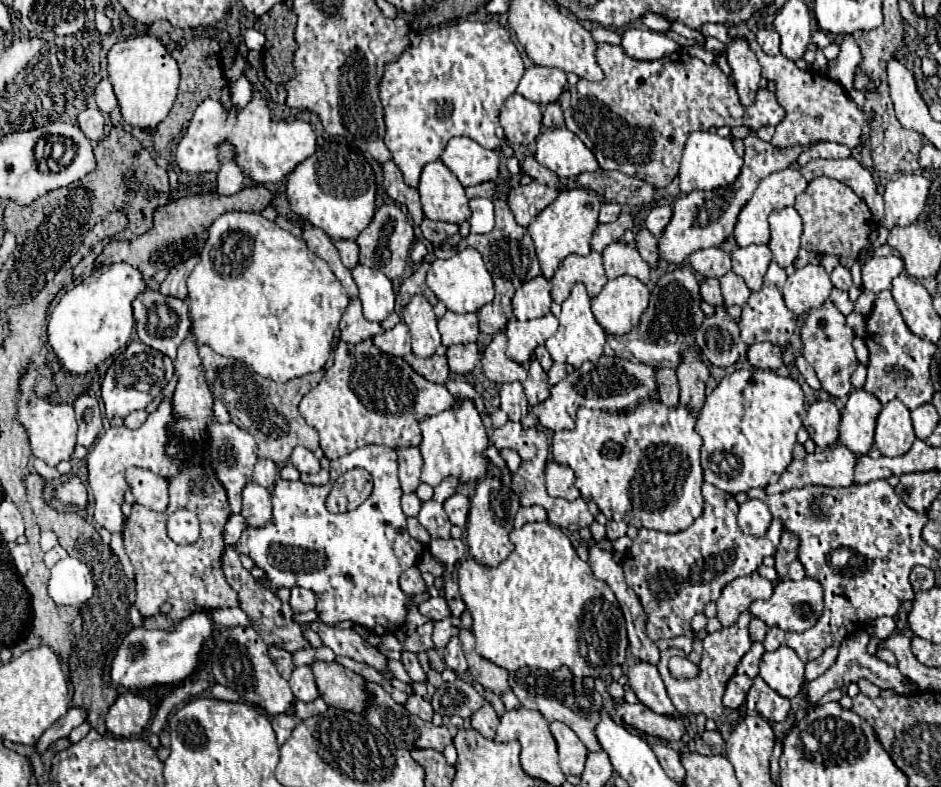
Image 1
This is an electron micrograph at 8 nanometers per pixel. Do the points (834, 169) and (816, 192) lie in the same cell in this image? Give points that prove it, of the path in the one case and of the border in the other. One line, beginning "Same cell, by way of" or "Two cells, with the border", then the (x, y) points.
Two cells, with the border (809, 183), (819, 177), (828, 177), (849, 186), (866, 202), (871, 211), (872, 218), (878, 226)

